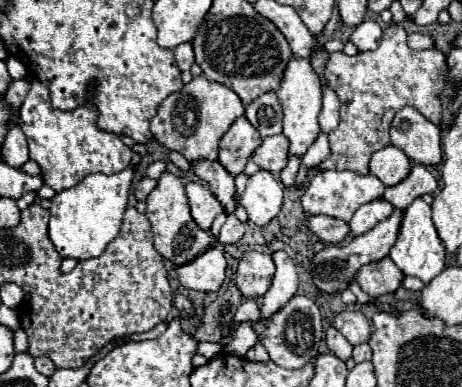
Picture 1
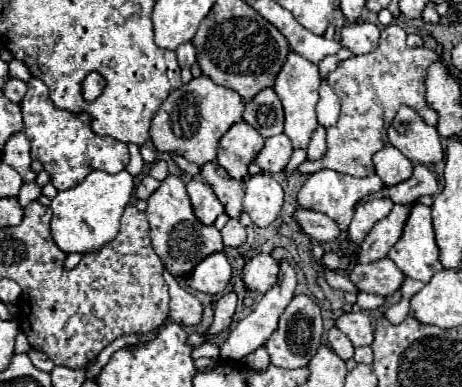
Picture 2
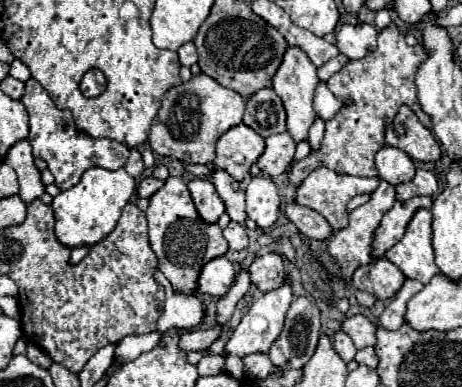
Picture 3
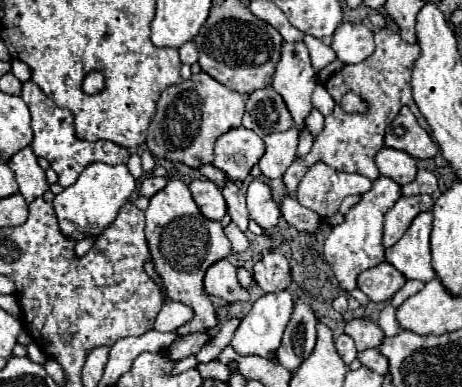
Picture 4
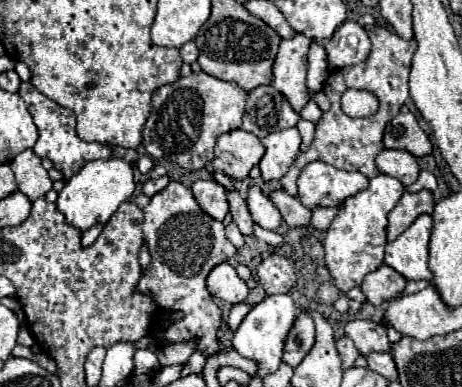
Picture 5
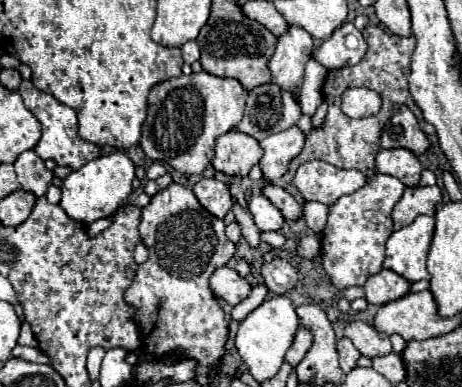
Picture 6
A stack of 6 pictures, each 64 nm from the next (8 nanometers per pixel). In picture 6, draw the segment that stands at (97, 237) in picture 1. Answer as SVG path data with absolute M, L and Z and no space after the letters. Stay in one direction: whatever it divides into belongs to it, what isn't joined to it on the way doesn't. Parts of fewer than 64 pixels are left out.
M124 152L100 156L88 164L84 164L80 170L72 172L64 180L60 208L72 220L82 222L82 224L92 224L100 218L108 218L128 200L128 196L132 192L132 180L134 180L134 164Z

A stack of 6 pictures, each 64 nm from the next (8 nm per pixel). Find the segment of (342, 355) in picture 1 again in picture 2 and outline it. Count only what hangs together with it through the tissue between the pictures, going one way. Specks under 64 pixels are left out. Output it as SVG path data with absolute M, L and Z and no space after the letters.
M330 328L328 330L328 344L330 348L342 358L342 360L350 360L354 354L354 346L348 340L348 336L344 336L338 328Z

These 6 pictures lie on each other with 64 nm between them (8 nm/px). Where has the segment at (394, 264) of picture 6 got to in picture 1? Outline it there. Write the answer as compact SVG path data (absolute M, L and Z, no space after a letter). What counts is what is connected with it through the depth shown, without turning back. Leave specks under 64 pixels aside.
M416 198L402 216L400 232L396 244L390 248L390 258L394 264L406 274L406 276L416 276L424 284L430 284L432 278L436 278L444 268L446 268L446 248L436 232L436 226L432 222L432 208L426 204L422 198Z

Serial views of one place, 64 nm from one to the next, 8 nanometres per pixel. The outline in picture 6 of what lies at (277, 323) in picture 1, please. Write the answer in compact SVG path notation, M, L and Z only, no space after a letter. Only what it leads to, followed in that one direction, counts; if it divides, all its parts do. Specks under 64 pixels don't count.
M298 326L298 332L294 334L294 342L286 352L286 362L292 366L298 366L298 362L306 356L306 352L312 346L312 332L306 326Z

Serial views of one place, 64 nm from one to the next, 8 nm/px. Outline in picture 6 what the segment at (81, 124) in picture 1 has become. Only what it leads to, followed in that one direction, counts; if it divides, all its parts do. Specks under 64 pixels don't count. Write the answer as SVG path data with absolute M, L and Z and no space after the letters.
M22 80L18 92L24 98L24 106L42 124L42 138L34 146L34 152L42 160L48 160L50 158L58 166L70 166L72 170L80 170L86 162L90 162L90 160L94 160L94 158L98 158L102 154L102 148L98 144L88 144L86 140L82 140L78 136L78 130L76 130L76 112L72 112L72 108L60 104L54 96L48 96L46 92L40 92L38 88L34 88L34 84L30 80Z

